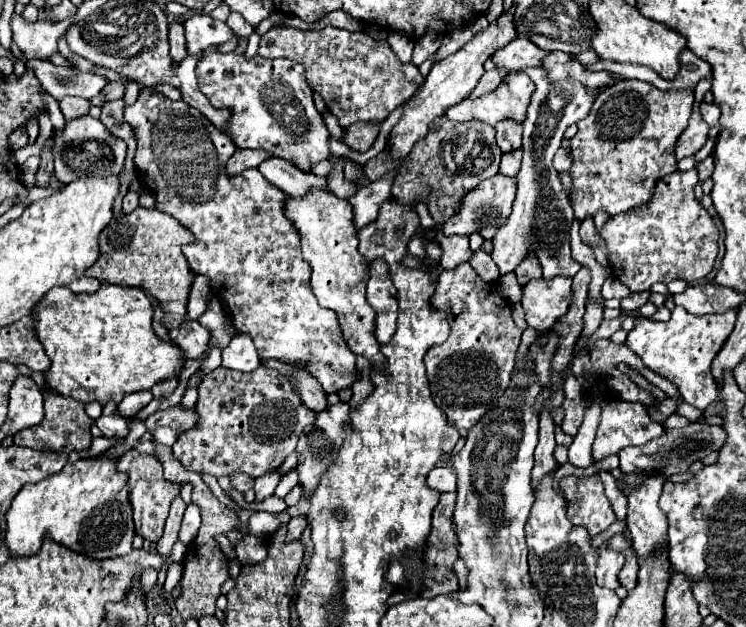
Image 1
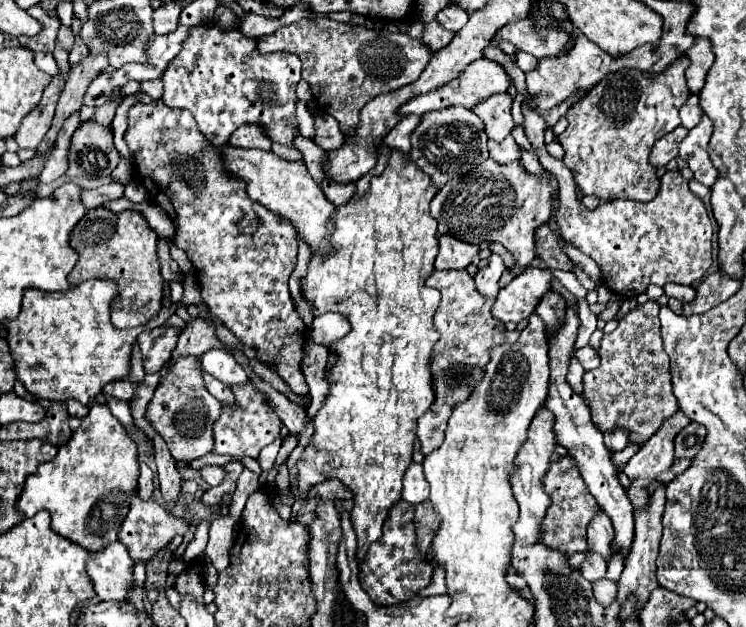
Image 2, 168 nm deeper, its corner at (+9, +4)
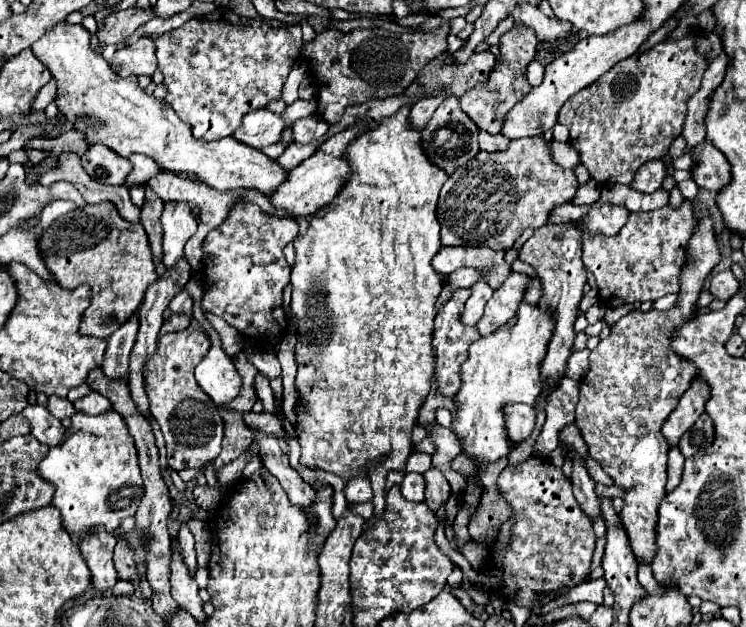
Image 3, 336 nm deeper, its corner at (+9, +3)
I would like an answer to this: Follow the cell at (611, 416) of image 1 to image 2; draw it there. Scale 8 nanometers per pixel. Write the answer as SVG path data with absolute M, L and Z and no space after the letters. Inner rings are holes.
M616 429L612 433L604 433L604 443L612 453L622 451L628 445L628 431L626 429Z

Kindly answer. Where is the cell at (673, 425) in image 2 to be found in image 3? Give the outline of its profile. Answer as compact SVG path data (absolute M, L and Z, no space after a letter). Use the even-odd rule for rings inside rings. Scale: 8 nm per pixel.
M692 380L692 386L684 392L678 408L668 416L662 426L662 436L670 444L670 448L678 446L682 434L698 420L704 412L704 404L708 400L708 386L700 380Z

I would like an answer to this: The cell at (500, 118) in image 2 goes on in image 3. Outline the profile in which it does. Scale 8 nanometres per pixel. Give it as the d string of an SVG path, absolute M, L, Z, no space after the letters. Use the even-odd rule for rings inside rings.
M512 28L510 32L506 32L500 38L502 60L496 62L492 76L488 76L488 80L484 84L478 84L476 88L472 88L472 92L468 92L460 98L462 110L476 122L476 126L480 130L486 130L488 134L498 134L504 126L504 118L506 118L508 110L530 92L532 86L526 80L526 66L534 58L536 48L538 48L536 36L532 36L532 32L520 32L520 28Z

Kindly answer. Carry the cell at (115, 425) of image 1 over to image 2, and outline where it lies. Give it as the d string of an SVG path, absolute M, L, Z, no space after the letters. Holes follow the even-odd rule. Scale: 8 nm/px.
M94 403L90 413L86 417L82 417L80 427L72 433L68 443L58 447L58 455L48 463L40 463L36 473L26 479L24 491L16 505L24 513L24 517L32 517L40 509L50 511L52 529L56 533L60 533L62 537L70 539L72 543L84 547L86 551L94 553L118 539L118 529L128 515L130 501L134 497L134 489L138 489L138 475L140 475L140 469L138 469L136 443L130 439L130 435L122 427L122 423L116 417L112 417L108 405Z

